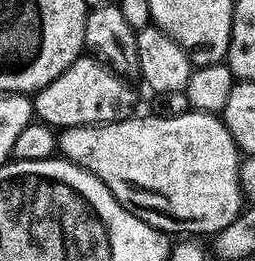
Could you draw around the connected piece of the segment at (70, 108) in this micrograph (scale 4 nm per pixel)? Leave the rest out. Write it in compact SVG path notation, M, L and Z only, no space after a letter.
M93 56L77 58L51 84L36 91L32 95L34 115L50 128L64 128L67 126L101 126L105 122L115 122L118 119L128 118L134 113L133 94L130 83L122 80L113 73L104 62Z

